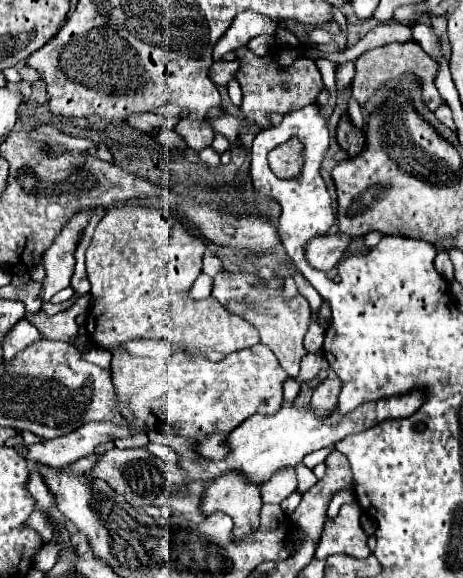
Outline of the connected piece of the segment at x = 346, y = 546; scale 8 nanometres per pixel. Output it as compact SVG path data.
M346 503L340 507L338 517L324 525L316 559L328 559L334 553L346 553L356 559L366 559L370 555L366 545L368 535L360 527L360 513L358 503Z

